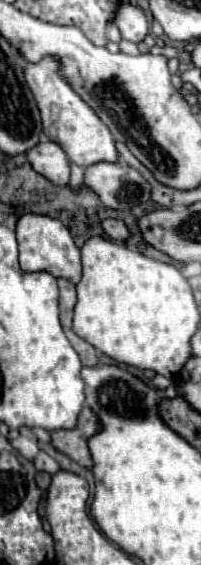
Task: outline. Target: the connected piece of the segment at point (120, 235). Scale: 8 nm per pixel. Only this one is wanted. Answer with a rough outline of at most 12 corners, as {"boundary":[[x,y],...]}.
{"boundary":[[105,219],[105,235],[113,241],[125,241],[129,229],[123,221]]}

